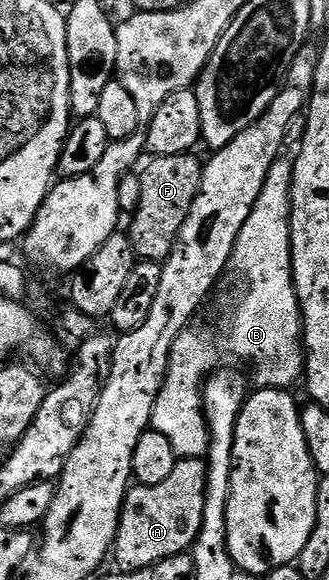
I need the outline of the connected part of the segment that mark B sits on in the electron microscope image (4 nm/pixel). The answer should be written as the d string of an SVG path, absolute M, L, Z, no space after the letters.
M282 158L271 166L267 173L267 182L263 182L263 190L259 190L259 198L247 218L243 222L243 230L239 230L237 241L233 247L231 272L237 275L238 296L233 305L226 310L218 322L217 328L197 328L190 326L175 338L175 346L171 346L171 358L167 366L167 374L163 386L159 390L159 398L155 398L153 407L152 431L163 434L167 442L171 442L171 450L175 450L178 458L196 460L204 457L209 450L209 427L205 421L205 405L203 389L205 381L212 372L217 371L221 360L221 348L238 356L241 360L253 364L252 379L257 379L256 387L292 389L292 384L302 383L305 375L305 345L301 327L301 303L293 285L293 259L291 258L291 186L293 185L293 160Z

